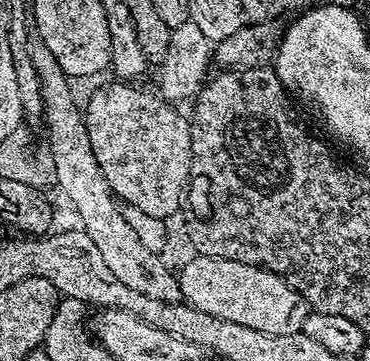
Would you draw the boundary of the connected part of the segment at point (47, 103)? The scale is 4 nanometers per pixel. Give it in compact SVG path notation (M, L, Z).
M29 42L28 52L34 65L34 73L38 75L40 82L44 131L48 134L48 151L52 154L56 183L64 190L65 197L76 206L76 211L80 214L79 226L88 234L90 241L98 245L102 261L106 261L110 273L114 273L114 277L118 277L122 285L134 289L134 293L142 293L148 299L157 299L163 303L181 302L179 278L170 268L164 267L163 258L150 253L150 249L146 249L146 245L138 241L134 229L126 225L123 210L108 187L106 177L98 165L98 157L94 157L84 111L76 108L76 95L72 92L70 77L62 69L62 65L54 61L54 53L50 53L44 43Z

